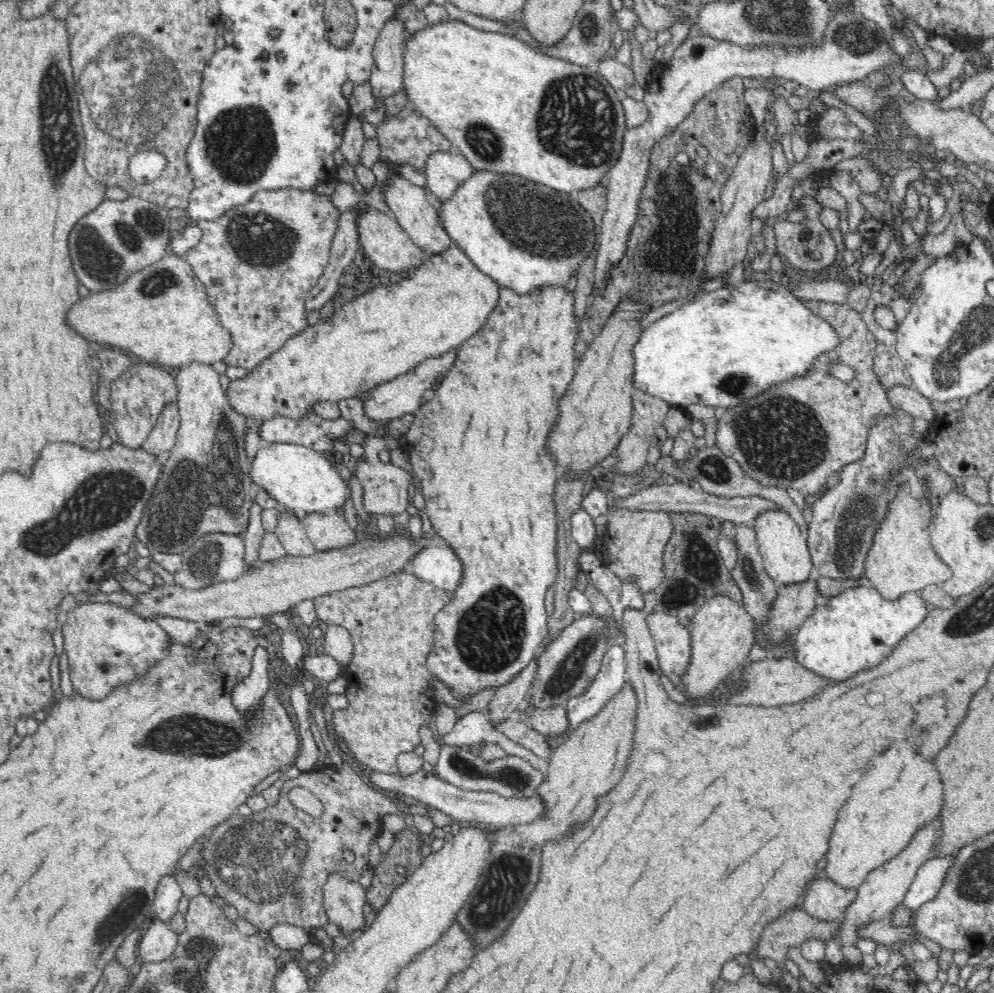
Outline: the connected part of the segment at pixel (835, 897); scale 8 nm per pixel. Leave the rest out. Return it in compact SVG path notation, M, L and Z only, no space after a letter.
M814 878L807 886L807 892L800 906L810 916L820 921L843 918L846 908L856 898L857 891L842 889L832 879Z

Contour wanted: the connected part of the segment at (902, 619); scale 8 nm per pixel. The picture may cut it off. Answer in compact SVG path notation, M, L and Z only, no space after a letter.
M859 585L846 589L839 595L819 603L818 607L804 621L794 634L794 659L804 668L815 672L830 683L838 683L852 678L864 669L880 664L896 645L921 622L924 622L929 613L927 602L919 592L906 592L896 600L884 598L873 586Z

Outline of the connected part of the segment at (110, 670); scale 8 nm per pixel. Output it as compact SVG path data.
M80 598L78 601L78 606L67 614L67 620L62 624L62 636L63 636L63 650L65 650L68 657L68 667L69 667L69 677L74 690L78 691L80 695L88 699L102 700L107 697L108 693L112 690L116 690L120 685L126 684L128 681L137 679L138 677L143 677L147 675L147 670L152 666L156 666L158 660L166 658L168 654L168 649L172 646L170 643L170 636L154 619L141 618L136 613L132 612L130 608L125 608L118 606L113 603L93 603L90 604L86 602L85 598Z

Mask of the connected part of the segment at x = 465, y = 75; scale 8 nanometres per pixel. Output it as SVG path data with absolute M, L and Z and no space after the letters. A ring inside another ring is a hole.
M460 20L429 24L422 30L411 34L405 44L403 61L403 86L407 94L408 104L411 104L416 112L419 112L424 118L428 118L431 124L458 148L458 152L462 152L468 158L470 165L477 171L508 172L508 174L524 176L528 180L546 184L546 186L560 190L560 192L577 192L591 189L603 182L605 174L621 156L622 136L626 132L623 104L620 103L616 90L608 84L608 81L595 67L584 67L564 59L551 57L531 47L520 38L506 36L499 32L478 30Z

